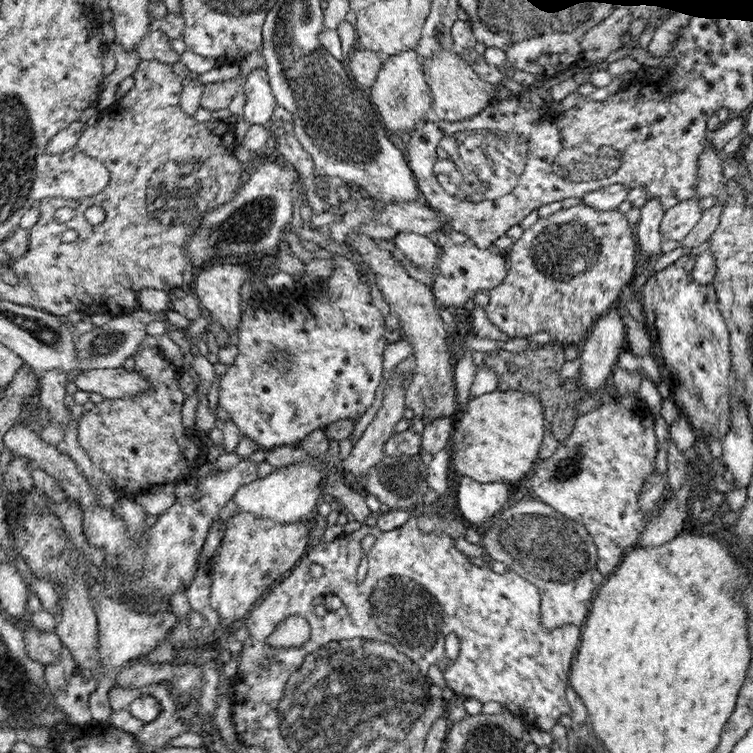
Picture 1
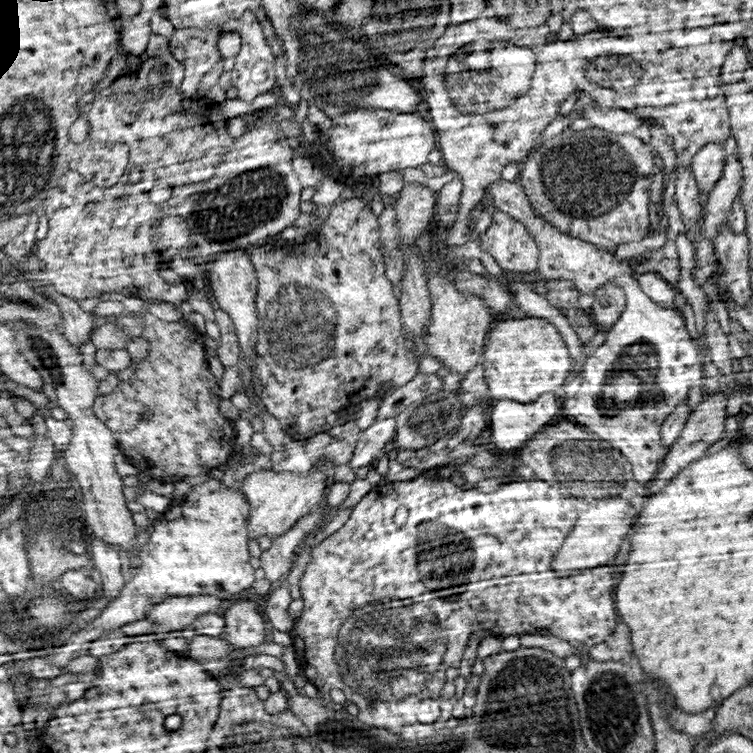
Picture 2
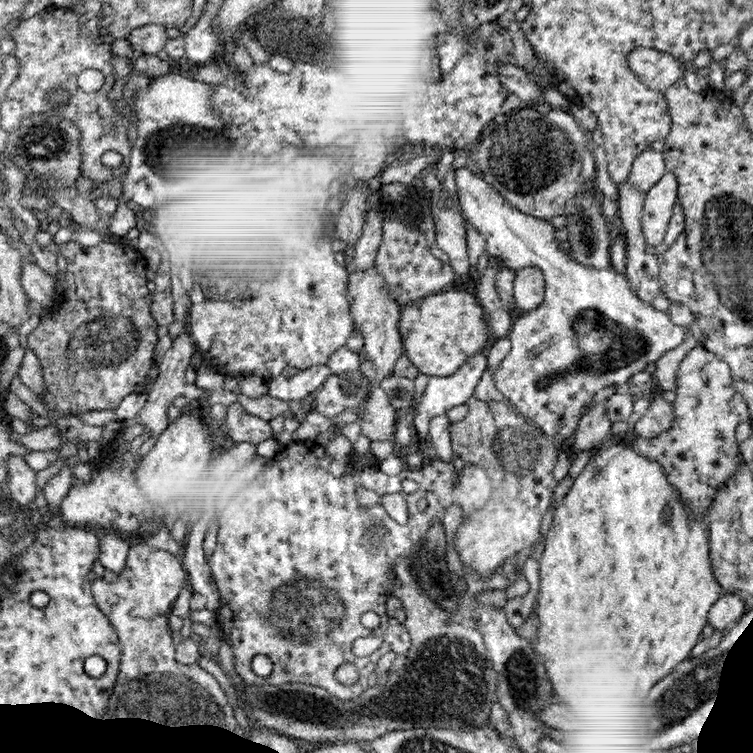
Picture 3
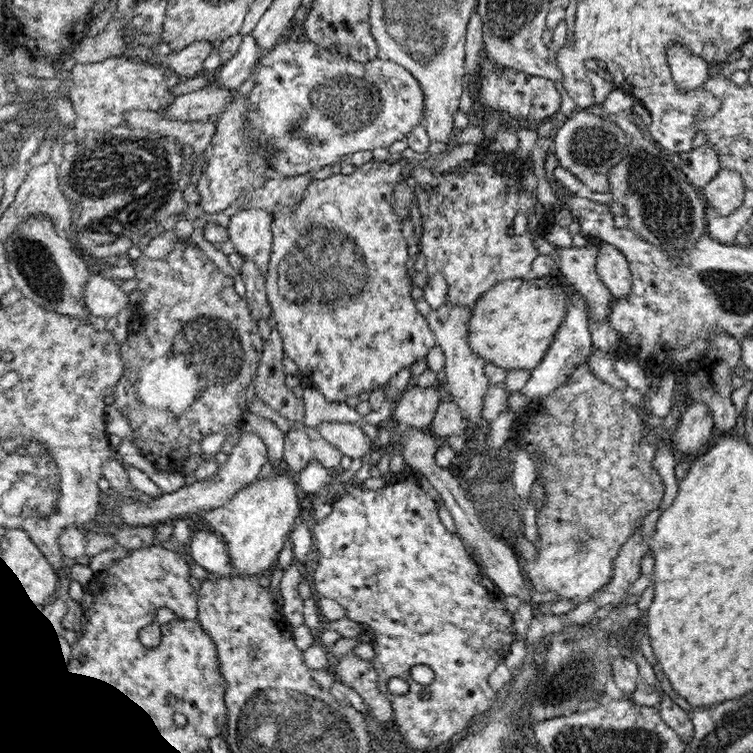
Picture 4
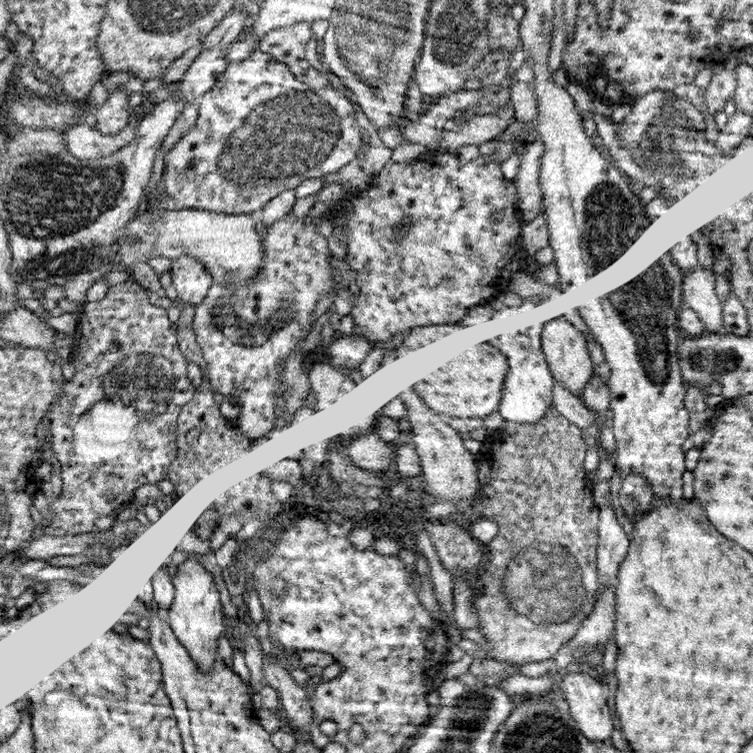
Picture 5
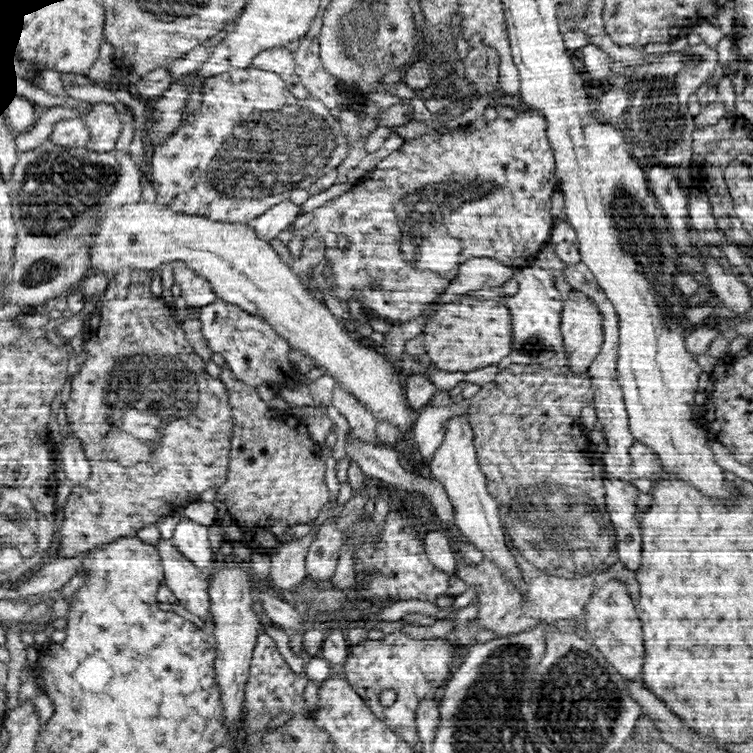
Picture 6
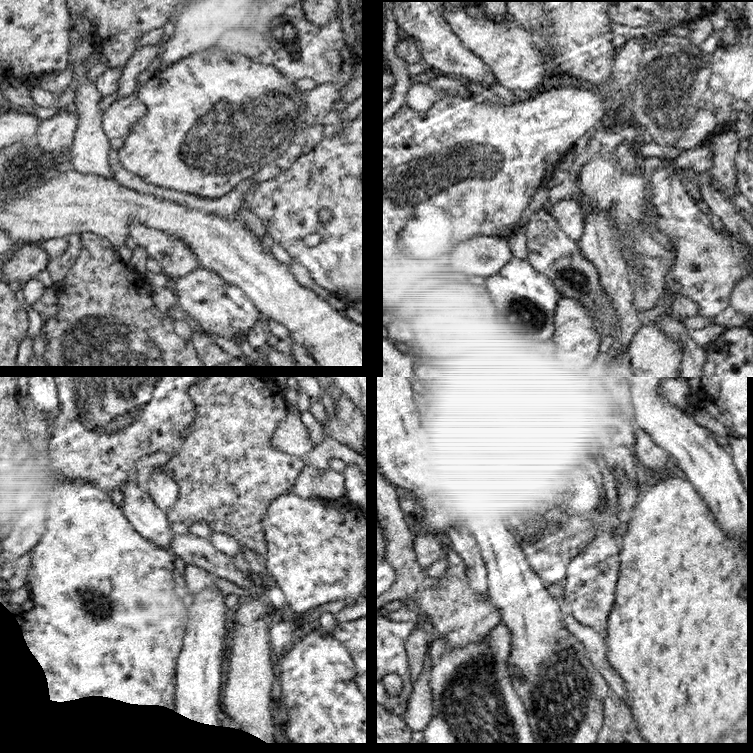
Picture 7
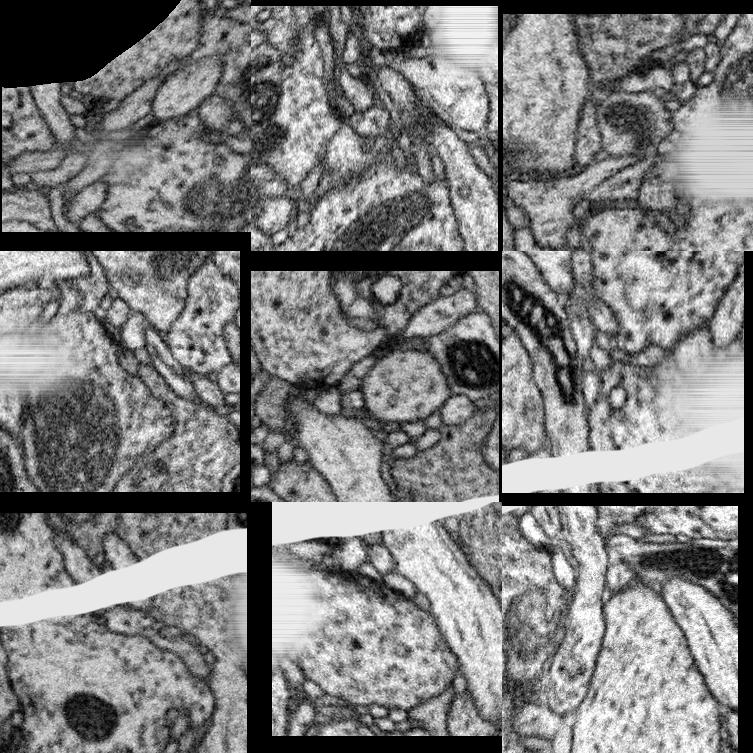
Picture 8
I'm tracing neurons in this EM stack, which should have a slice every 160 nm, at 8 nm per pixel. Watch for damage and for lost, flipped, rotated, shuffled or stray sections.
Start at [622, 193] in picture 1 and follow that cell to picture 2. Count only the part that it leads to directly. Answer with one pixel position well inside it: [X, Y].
[619, 121]

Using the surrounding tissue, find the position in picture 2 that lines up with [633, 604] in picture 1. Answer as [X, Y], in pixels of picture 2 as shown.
[689, 514]

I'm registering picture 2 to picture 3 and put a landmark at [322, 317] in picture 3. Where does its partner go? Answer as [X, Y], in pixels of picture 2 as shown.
[382, 364]

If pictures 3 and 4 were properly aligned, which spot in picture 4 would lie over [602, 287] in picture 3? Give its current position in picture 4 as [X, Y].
[694, 246]

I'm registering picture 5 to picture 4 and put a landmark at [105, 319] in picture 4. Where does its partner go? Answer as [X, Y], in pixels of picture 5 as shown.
[62, 367]

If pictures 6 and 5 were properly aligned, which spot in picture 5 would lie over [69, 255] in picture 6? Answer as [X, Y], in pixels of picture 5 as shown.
[51, 255]

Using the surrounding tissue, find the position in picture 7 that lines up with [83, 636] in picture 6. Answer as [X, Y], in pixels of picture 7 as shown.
[57, 607]

